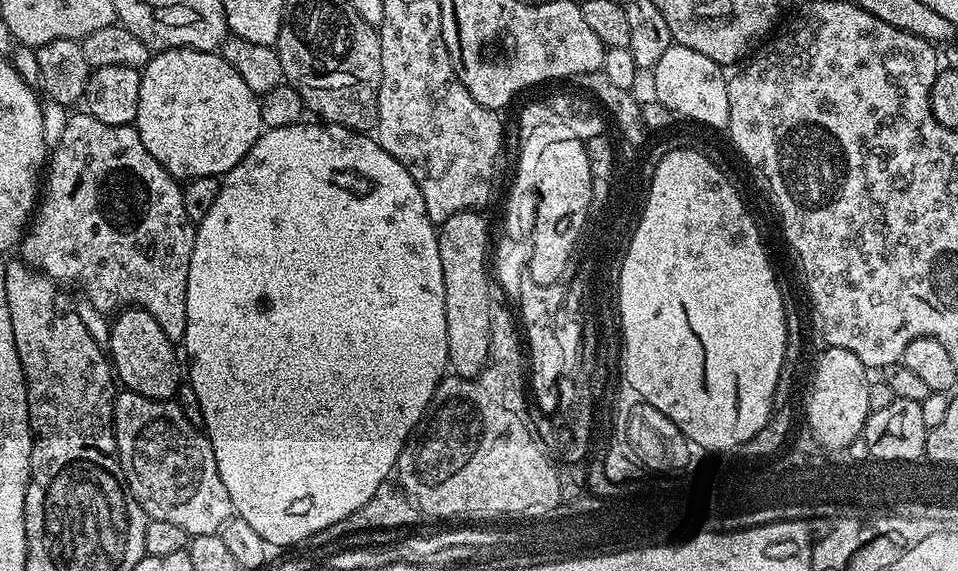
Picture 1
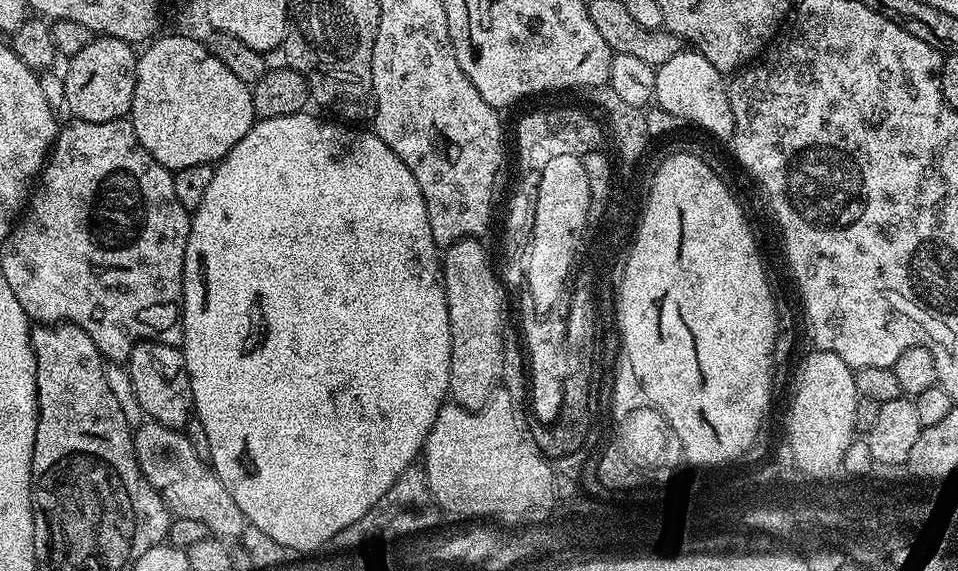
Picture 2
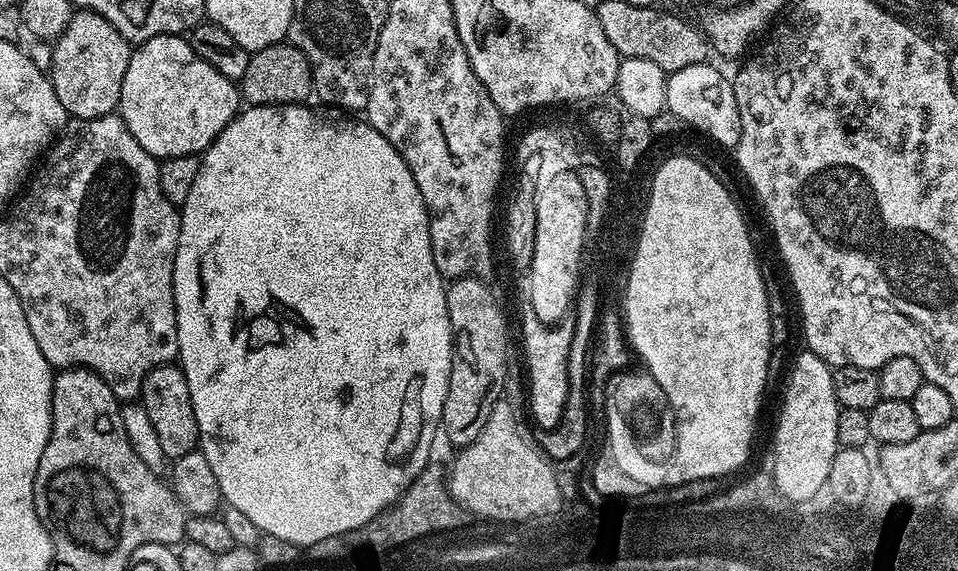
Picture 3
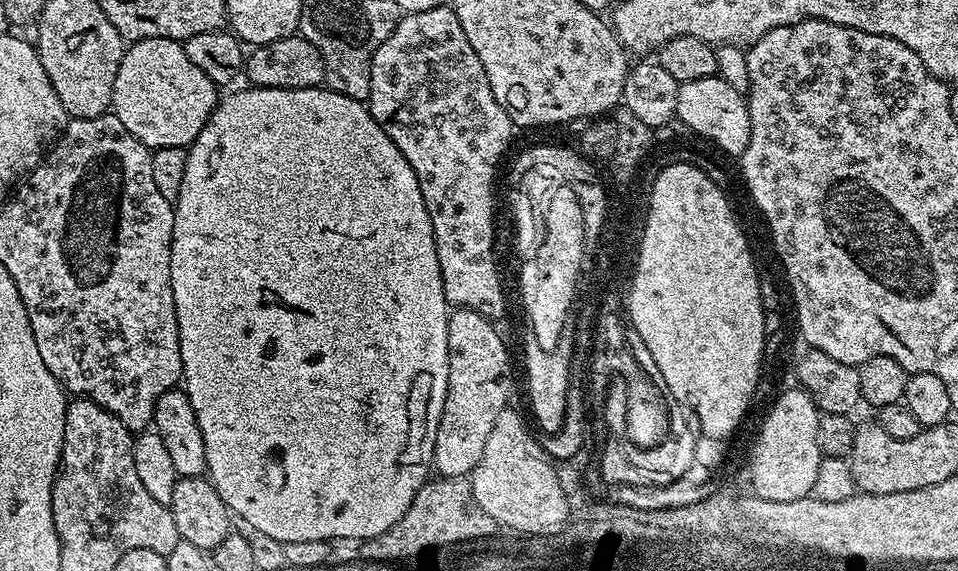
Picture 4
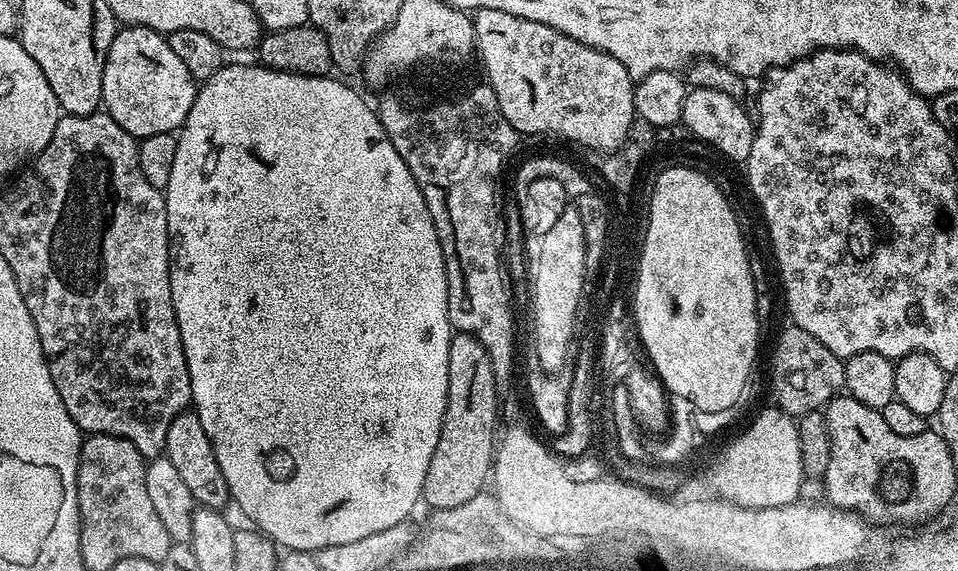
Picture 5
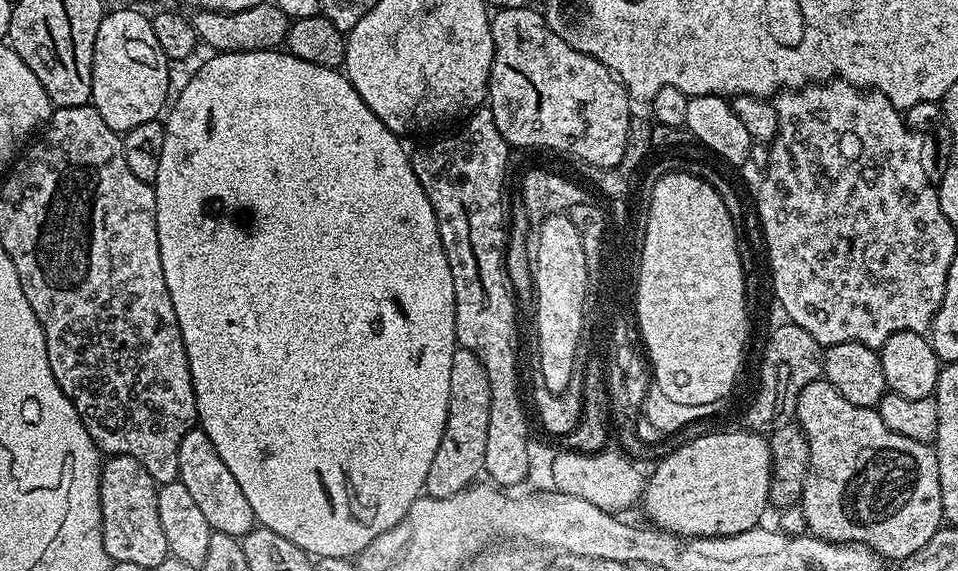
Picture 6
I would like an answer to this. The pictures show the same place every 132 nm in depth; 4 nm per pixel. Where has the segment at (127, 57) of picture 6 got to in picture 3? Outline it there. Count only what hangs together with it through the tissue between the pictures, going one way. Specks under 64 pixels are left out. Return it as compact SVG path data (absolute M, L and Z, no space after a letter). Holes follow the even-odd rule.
M183 35L155 36L133 47L130 66L126 66L126 78L122 78L118 115L126 122L130 134L138 138L138 146L151 156L169 160L175 156L202 154L241 108L242 97L237 81L226 78L226 74L218 74L210 62L198 58Z

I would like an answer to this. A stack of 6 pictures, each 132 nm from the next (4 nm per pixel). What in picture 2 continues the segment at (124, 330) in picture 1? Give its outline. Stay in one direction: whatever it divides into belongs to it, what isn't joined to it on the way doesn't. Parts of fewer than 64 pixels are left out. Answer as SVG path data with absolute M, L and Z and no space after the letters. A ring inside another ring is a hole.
M141 339L133 344L132 352L126 361L126 369L133 380L135 397L138 398L143 415L149 421L167 428L183 429L184 425L193 419L190 378L180 348L166 346L159 340Z

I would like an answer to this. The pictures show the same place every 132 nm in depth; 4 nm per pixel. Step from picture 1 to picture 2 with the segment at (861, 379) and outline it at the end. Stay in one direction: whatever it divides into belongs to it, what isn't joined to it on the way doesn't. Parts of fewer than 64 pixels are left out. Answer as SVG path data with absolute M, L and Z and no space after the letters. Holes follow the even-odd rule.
M812 350L800 368L800 377L796 380L796 389L792 392L792 405L788 408L788 444L787 451L796 456L796 461L806 469L806 475L815 474L827 481L835 472L841 471L843 454L857 435L855 371L849 364L842 362L838 354Z

